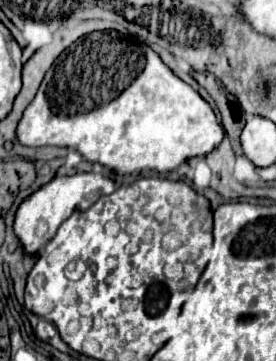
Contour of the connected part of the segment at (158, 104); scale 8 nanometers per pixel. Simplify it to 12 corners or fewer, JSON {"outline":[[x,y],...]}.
{"outline":[[92,32],[46,72],[24,146],[170,172],[224,138],[144,42]]}

